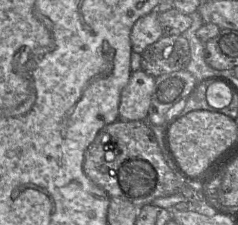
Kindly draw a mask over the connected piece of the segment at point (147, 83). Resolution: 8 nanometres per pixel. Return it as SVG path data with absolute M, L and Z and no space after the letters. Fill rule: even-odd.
M138 69L131 73L120 96L119 119L136 121L147 119L154 91L155 77Z

